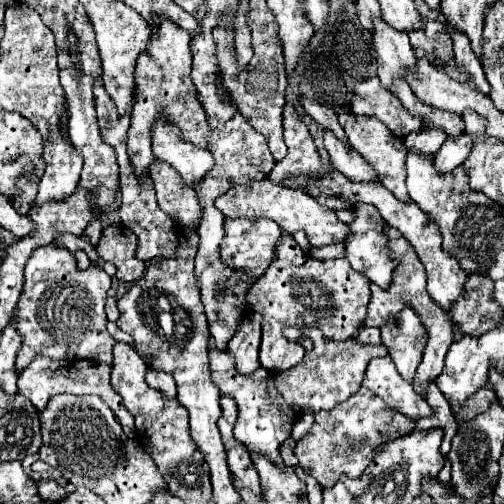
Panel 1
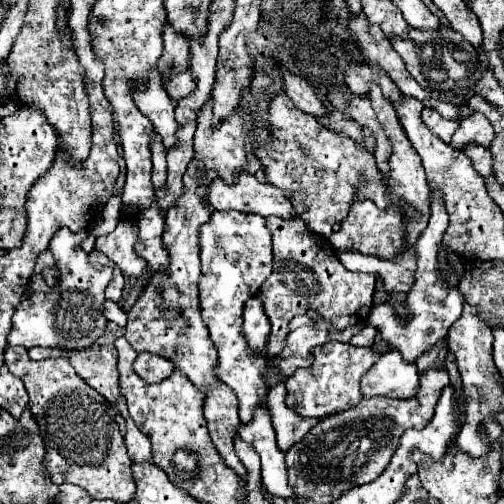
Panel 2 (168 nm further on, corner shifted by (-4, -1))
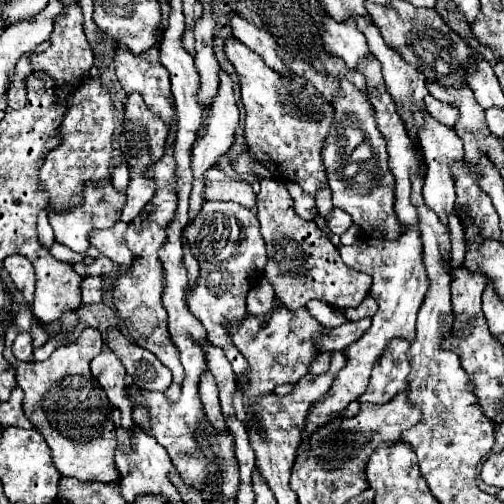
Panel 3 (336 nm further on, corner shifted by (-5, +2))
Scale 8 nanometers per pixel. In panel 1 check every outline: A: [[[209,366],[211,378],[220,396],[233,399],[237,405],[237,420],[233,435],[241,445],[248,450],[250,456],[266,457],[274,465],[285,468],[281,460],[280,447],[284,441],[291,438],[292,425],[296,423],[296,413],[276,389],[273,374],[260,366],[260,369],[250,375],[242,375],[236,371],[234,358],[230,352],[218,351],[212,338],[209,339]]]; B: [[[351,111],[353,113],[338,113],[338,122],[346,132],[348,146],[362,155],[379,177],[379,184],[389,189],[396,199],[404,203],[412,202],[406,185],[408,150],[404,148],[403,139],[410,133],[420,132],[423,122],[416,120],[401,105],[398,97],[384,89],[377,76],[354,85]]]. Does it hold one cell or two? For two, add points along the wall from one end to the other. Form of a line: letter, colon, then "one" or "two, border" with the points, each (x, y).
A: one
B: two, border (353, 113), (375, 116), (387, 127), (392, 135), (402, 140)

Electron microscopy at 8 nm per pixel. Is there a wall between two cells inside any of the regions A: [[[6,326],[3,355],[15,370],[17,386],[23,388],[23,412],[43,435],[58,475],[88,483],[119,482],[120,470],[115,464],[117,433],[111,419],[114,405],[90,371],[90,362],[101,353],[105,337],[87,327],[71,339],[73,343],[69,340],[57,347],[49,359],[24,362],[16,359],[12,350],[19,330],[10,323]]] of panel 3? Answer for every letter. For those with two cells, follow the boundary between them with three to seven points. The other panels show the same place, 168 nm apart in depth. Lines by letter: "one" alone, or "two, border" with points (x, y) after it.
A: one

